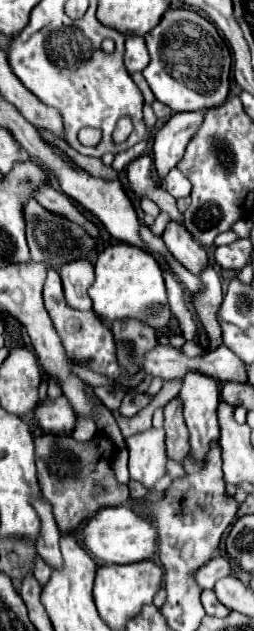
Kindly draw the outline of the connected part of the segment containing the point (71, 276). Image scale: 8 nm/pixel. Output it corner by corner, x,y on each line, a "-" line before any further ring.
73,260
69,264
63,264
61,270
63,290
67,304
77,310
91,310
91,300
87,294
87,288
93,284
93,264
89,260

